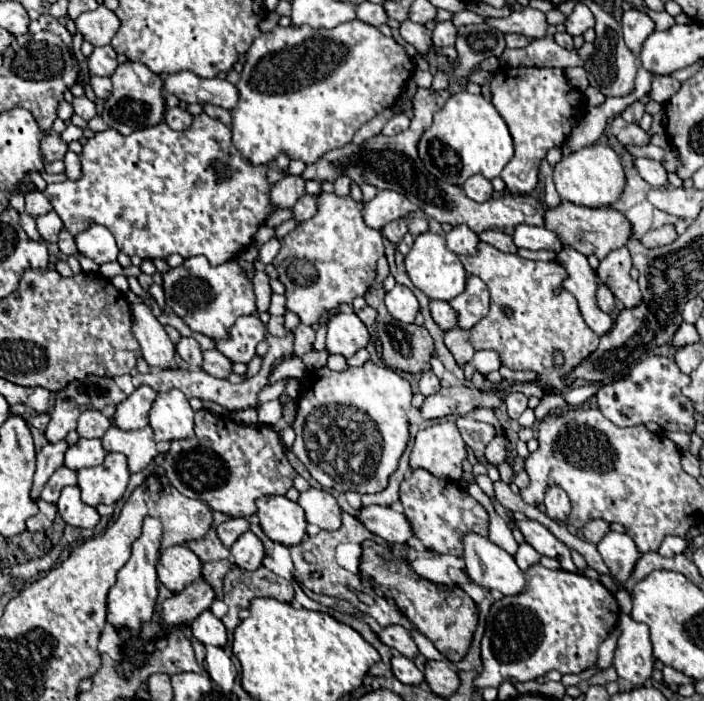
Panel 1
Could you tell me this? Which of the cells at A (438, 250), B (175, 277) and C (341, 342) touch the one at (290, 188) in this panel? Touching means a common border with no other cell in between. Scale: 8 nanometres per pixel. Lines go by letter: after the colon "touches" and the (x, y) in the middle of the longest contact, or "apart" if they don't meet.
A: apart
B: apart
C: apart

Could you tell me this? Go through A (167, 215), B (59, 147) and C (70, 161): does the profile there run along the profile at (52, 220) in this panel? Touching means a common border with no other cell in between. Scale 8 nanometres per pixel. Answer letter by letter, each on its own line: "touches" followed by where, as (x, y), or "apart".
A: touches (59, 216)
B: apart
C: apart

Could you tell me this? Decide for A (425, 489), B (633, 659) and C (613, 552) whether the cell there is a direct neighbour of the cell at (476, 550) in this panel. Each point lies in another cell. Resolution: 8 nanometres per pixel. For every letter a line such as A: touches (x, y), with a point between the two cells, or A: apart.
A: touches (465, 534)
B: apart
C: apart

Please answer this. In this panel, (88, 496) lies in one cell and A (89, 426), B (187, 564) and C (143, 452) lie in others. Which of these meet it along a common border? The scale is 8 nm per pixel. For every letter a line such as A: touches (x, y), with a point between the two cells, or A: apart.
A: apart
B: apart
C: touches (124, 456)

